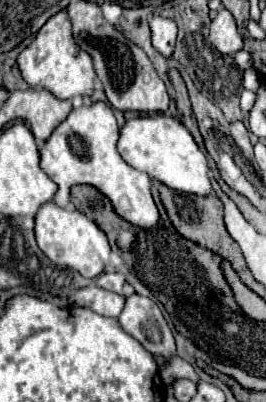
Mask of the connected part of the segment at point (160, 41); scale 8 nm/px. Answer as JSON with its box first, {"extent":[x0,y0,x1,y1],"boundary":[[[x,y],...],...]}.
{"extent":[150,16,176,56],"boundary":[[[152,16],[150,30],[152,30],[152,46],[162,56],[172,56],[174,40],[176,40],[176,22],[170,20],[170,18]]]}

